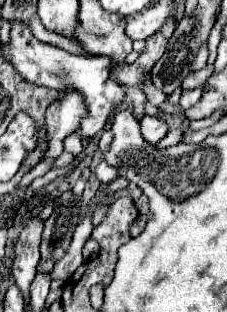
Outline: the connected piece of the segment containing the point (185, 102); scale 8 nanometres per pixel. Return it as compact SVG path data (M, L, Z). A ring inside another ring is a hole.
M195 88L195 90L183 90L183 96L181 96L181 110L189 110L189 108L193 108L199 100L201 100L201 96L203 96L203 90L201 88Z

